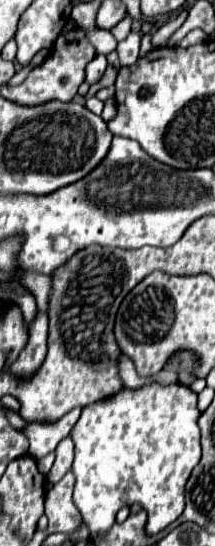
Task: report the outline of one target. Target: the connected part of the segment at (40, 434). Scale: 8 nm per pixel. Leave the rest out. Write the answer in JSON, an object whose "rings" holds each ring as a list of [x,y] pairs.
{"rings":[[[75,408],[54,421],[54,423],[46,423],[46,421],[26,421],[24,429],[20,433],[24,433],[28,438],[30,445],[33,446],[33,452],[29,452],[30,456],[36,460],[42,458],[48,453],[52,453],[56,449],[56,445],[68,437],[70,429],[74,427],[78,421],[82,408]]]}

